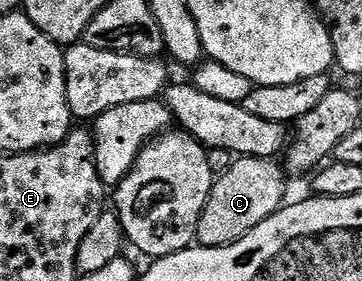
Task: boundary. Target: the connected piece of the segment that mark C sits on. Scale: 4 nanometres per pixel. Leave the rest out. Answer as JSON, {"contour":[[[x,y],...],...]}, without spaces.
{"contour":[[[238,157],[233,167],[214,181],[213,191],[197,225],[196,241],[203,246],[229,246],[281,209],[286,201],[286,171],[277,164],[268,158]]]}

